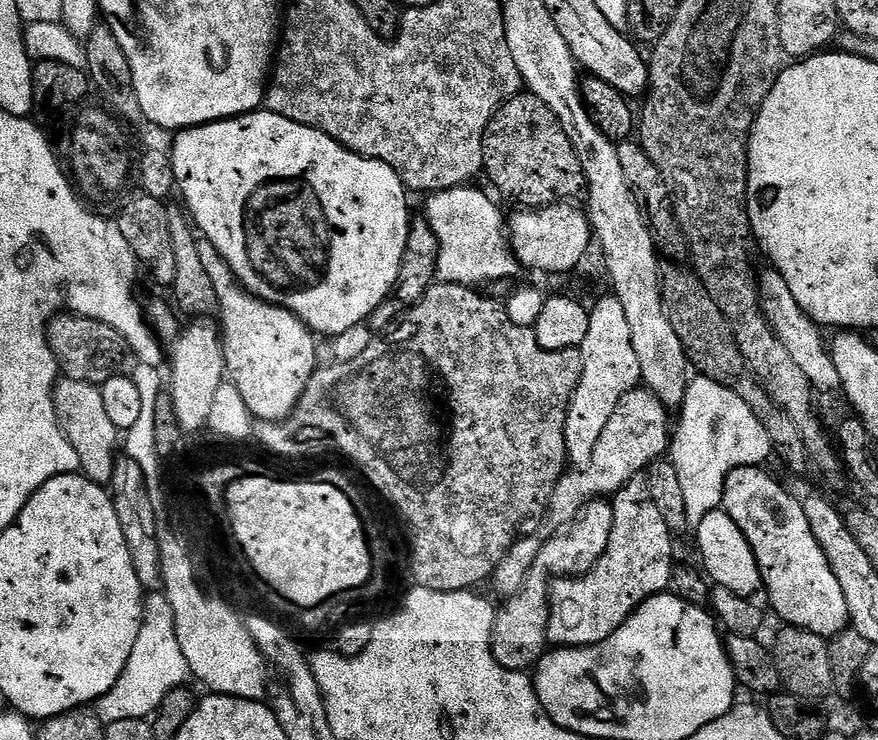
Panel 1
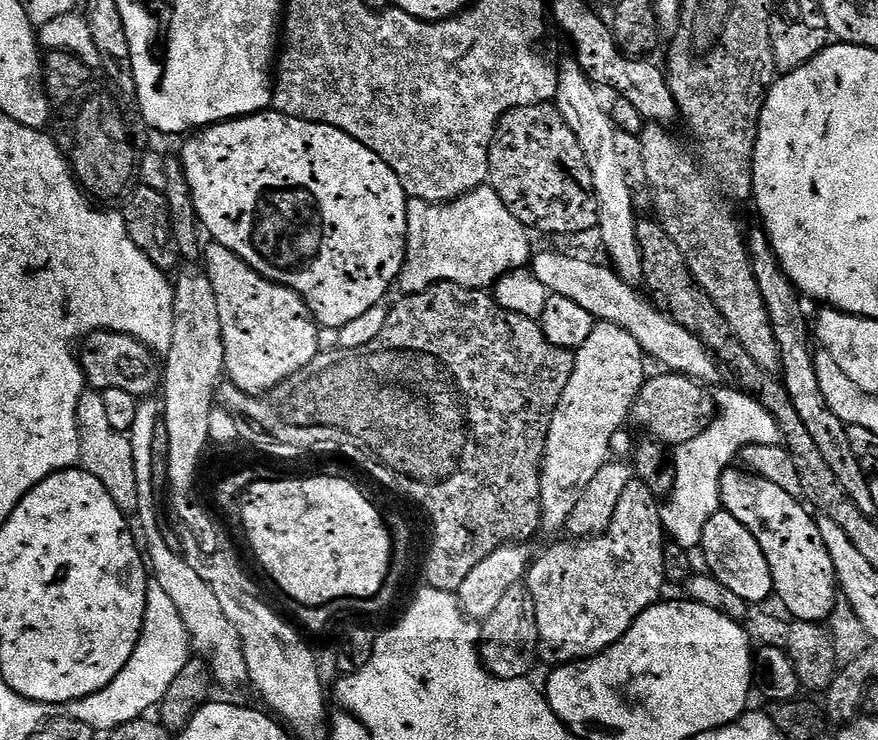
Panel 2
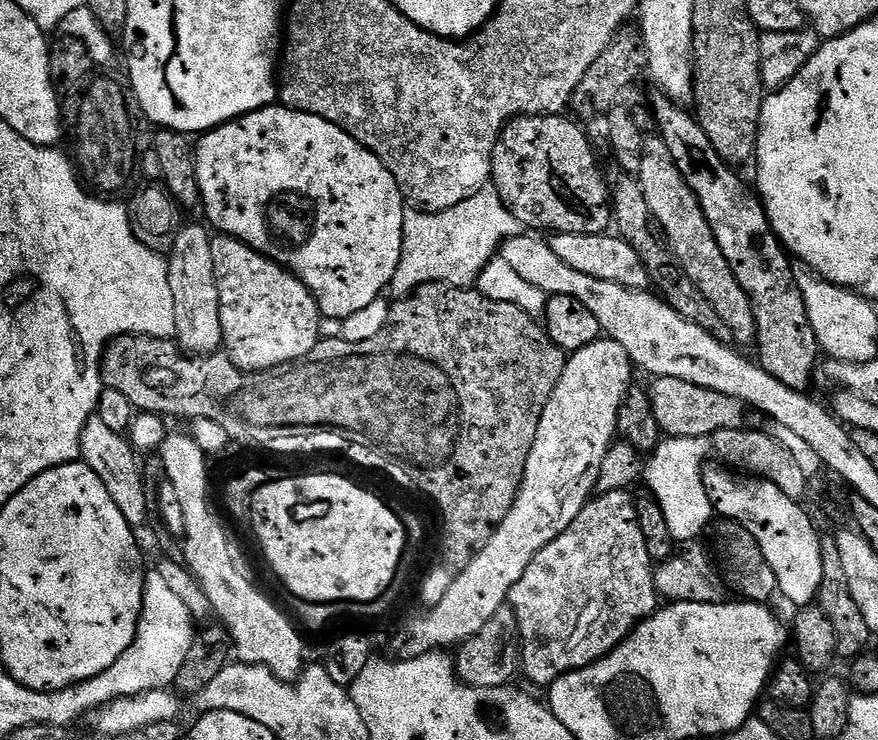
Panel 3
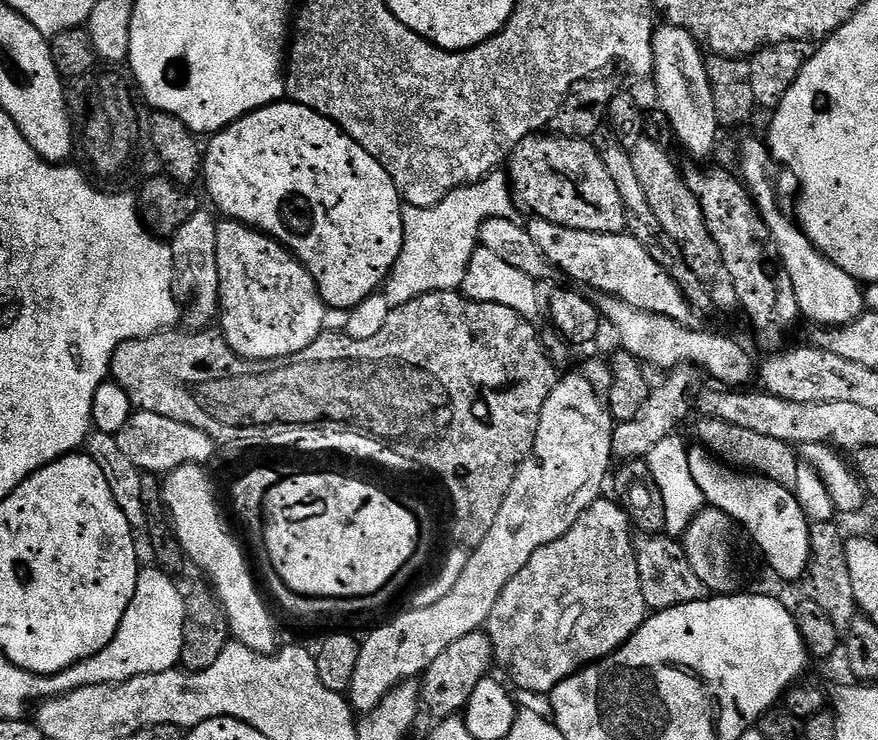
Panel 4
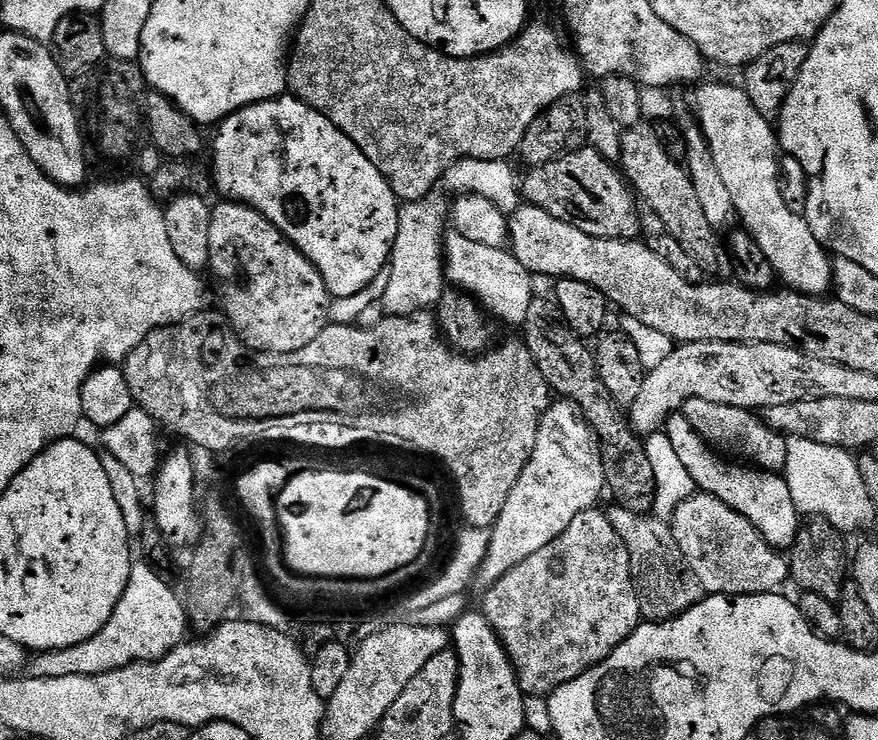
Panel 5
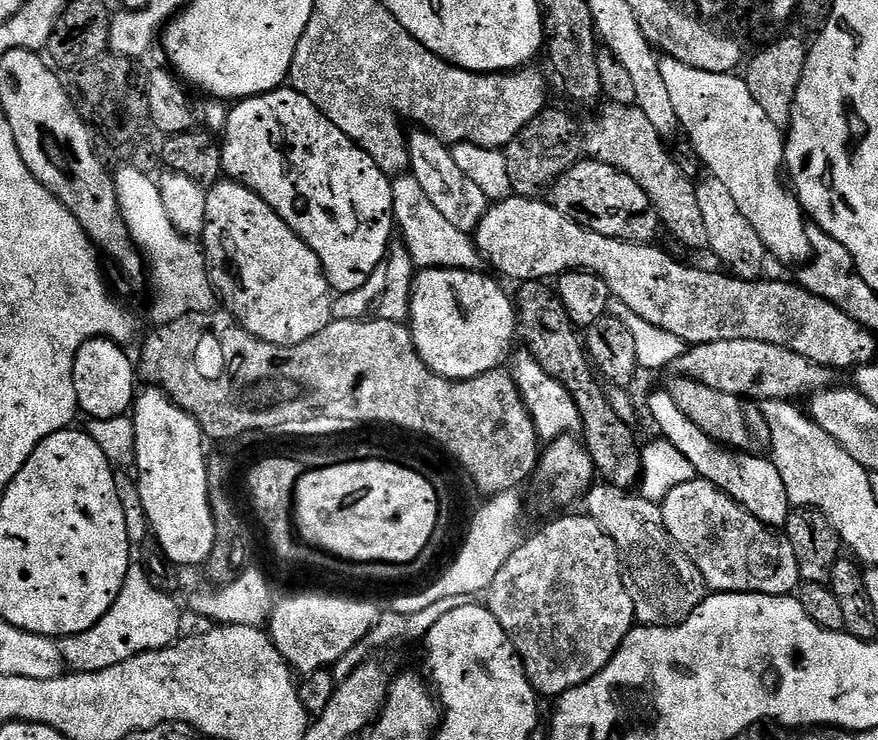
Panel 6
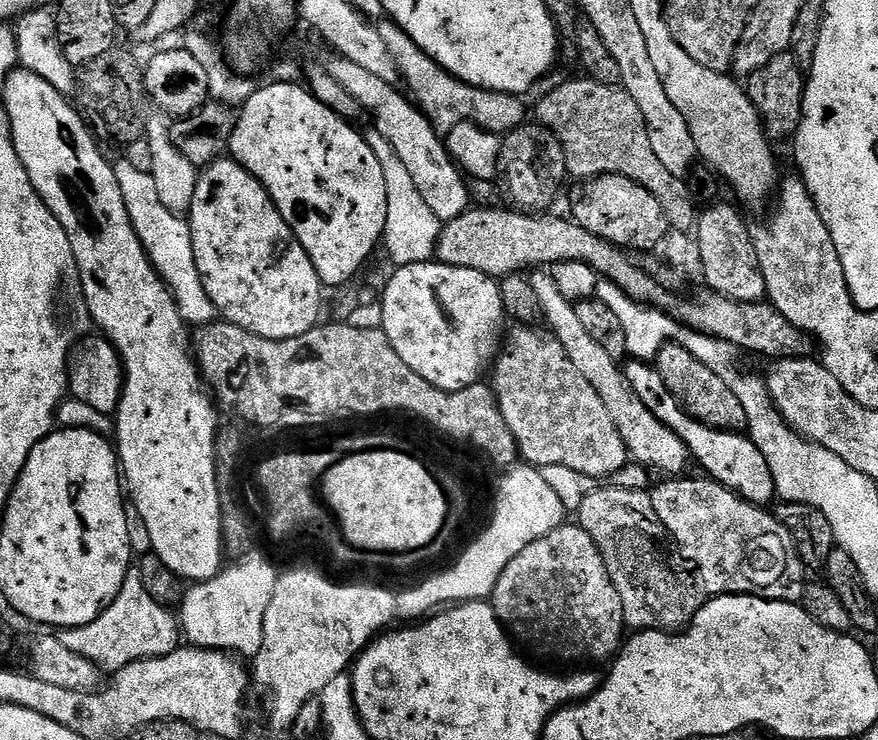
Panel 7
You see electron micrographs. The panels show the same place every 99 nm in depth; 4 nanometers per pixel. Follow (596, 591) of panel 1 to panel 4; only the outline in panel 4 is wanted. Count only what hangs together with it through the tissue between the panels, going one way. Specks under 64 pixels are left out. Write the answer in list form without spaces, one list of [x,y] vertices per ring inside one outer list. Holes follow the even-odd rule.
[[[615,499],[595,500],[554,542],[542,546],[498,594],[486,631],[492,643],[492,655],[501,668],[524,692],[551,694],[566,678],[581,668],[605,660],[623,646],[648,619],[650,609],[642,598],[633,524]]]

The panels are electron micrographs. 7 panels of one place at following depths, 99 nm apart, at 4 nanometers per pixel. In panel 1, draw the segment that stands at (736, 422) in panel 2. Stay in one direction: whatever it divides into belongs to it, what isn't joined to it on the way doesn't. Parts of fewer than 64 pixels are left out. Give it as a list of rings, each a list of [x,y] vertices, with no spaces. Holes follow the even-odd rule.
[[[699,374],[689,379],[684,403],[678,412],[680,426],[675,427],[670,443],[670,459],[678,470],[678,479],[682,481],[689,525],[700,524],[706,514],[723,505],[724,483],[735,468],[763,465],[763,460],[773,455],[766,430],[751,414],[745,415],[744,420],[744,440],[748,444],[724,445],[723,434],[716,431],[720,424],[727,422],[731,412],[741,411],[741,408],[740,400],[729,388],[723,388],[718,382]]]

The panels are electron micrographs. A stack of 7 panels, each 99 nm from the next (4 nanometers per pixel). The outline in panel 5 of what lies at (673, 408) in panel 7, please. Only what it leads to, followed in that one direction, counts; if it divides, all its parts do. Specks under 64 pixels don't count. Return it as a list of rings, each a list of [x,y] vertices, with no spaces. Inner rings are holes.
[[[683,414],[669,417],[666,435],[682,461],[682,466],[686,466],[686,474],[690,474],[699,491],[718,498],[718,502],[726,502],[730,510],[738,510],[738,514],[742,514],[742,518],[746,518],[746,522],[750,522],[750,526],[754,526],[754,530],[758,530],[758,534],[766,538],[770,547],[790,550],[795,546],[802,517],[794,506],[794,498],[790,498],[790,486],[783,475],[729,462],[709,447],[698,434],[698,430],[694,430],[694,426],[686,422]]]

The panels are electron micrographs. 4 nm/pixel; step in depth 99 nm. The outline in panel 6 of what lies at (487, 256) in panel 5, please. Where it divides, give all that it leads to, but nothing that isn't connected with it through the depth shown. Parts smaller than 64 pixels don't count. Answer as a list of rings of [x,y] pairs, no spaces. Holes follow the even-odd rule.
[[[401,174],[392,180],[392,219],[399,239],[417,269],[457,268],[475,272],[481,267],[482,257],[476,249],[475,239],[469,233],[456,229],[441,212],[434,210],[426,194],[422,194],[422,186],[418,186],[410,174]]]

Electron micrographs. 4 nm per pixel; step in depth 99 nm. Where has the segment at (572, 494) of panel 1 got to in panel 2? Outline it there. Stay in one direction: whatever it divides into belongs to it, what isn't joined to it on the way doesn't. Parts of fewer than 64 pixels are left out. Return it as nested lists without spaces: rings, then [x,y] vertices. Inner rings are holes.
[[[661,372],[658,376],[647,377],[644,385],[639,390],[632,404],[631,421],[636,425],[646,429],[646,432],[653,438],[663,442],[663,444],[677,448],[688,441],[692,441],[702,432],[704,428],[708,427],[714,415],[714,400],[711,395],[708,396],[704,392],[701,383],[689,379],[684,373],[669,373]]]

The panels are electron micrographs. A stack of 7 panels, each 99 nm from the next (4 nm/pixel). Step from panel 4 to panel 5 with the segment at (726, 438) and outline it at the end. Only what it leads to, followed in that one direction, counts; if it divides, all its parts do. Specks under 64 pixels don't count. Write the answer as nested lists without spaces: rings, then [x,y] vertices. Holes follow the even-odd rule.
[[[690,398],[682,414],[709,447],[725,457],[752,465],[764,472],[783,473],[786,466],[789,439],[769,427],[751,409],[726,406],[725,403],[709,402],[706,399]]]

